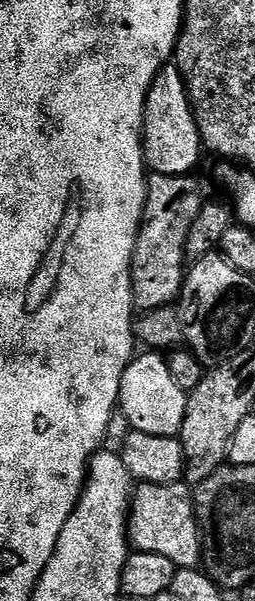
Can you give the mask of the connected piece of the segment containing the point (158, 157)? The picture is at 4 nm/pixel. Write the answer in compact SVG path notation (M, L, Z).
M173 62L163 65L163 69L153 78L145 98L143 111L143 162L154 174L166 176L190 176L199 164L199 155L204 155L203 135L195 121L191 99L187 93L187 83L181 78Z

